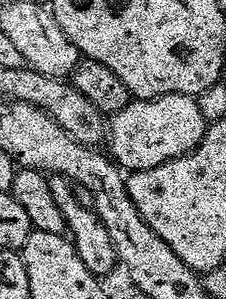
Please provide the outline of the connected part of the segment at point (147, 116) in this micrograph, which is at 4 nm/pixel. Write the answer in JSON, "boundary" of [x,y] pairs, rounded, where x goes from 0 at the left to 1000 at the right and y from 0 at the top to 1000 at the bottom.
{"boundary":[[[708,318],[695,331],[588,338],[482,411],[482,518],[549,575],[695,565],[876,498],[916,462],[925,415],[889,378],[876,328],[836,318]]]}

